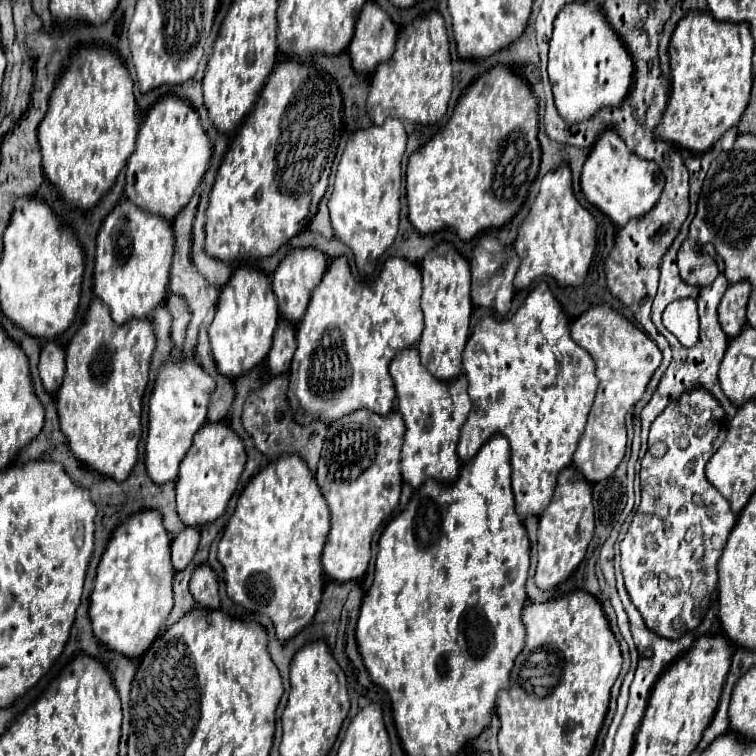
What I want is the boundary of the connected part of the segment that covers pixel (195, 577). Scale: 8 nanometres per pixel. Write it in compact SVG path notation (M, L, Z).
M197 565L191 575L191 595L197 605L207 609L219 609L219 589L217 589L217 573L207 565Z

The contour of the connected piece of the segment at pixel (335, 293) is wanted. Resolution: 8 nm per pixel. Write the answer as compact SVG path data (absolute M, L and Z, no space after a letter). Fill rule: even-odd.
M339 257L329 263L323 281L311 295L305 317L297 325L297 351L289 371L289 403L301 423L315 419L331 423L331 419L357 409L369 409L379 415L387 415L393 409L395 387L389 375L389 363L399 349L411 347L419 341L419 335L423 331L423 313L419 299L419 267L405 259L389 259L373 285L357 283L349 271L347 259Z

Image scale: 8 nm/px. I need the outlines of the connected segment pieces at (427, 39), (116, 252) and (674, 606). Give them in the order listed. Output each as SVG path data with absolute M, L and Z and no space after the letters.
M429 11L403 27L397 37L397 47L391 59L383 61L373 77L367 99L367 111L375 125L383 125L385 119L401 119L413 123L437 123L447 113L451 97L453 73L447 29L441 13Z
M121 197L97 233L97 255L93 271L95 295L107 303L117 325L125 323L131 317L149 317L153 307L165 301L171 261L171 223L161 215L139 211L139 207L135 207L127 197Z
M705 387L685 391L679 399L669 403L649 431L647 453L641 461L641 505L635 511L619 551L625 589L633 605L643 615L647 627L667 639L679 639L687 631L693 631L705 617L711 593L717 587L719 555L727 543L731 527L735 527L735 515L727 499L723 499L705 477L705 463L721 447L725 433L725 411Z

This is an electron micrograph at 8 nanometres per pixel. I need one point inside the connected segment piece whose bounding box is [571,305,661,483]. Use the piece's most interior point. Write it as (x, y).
(623, 373)

